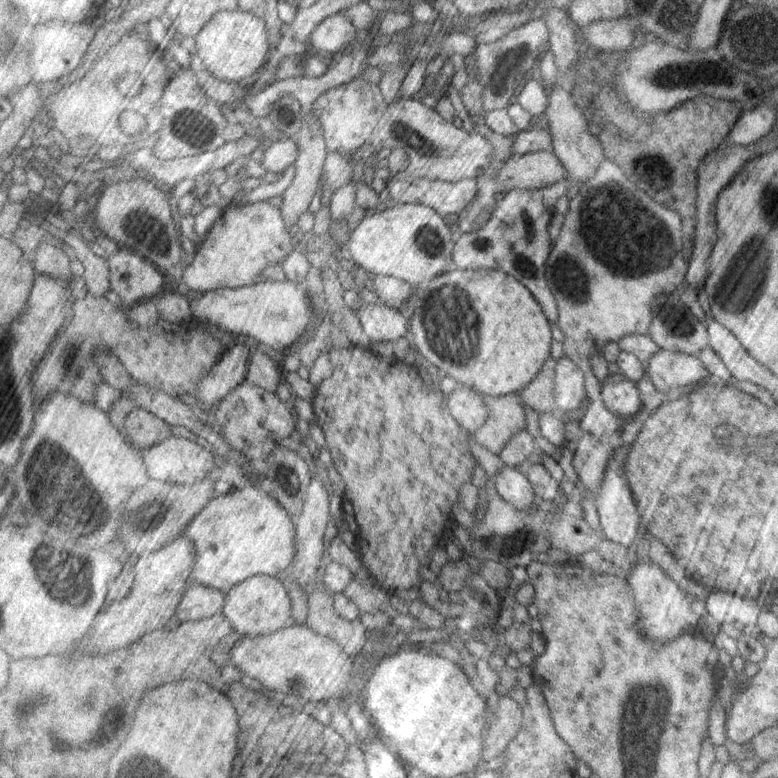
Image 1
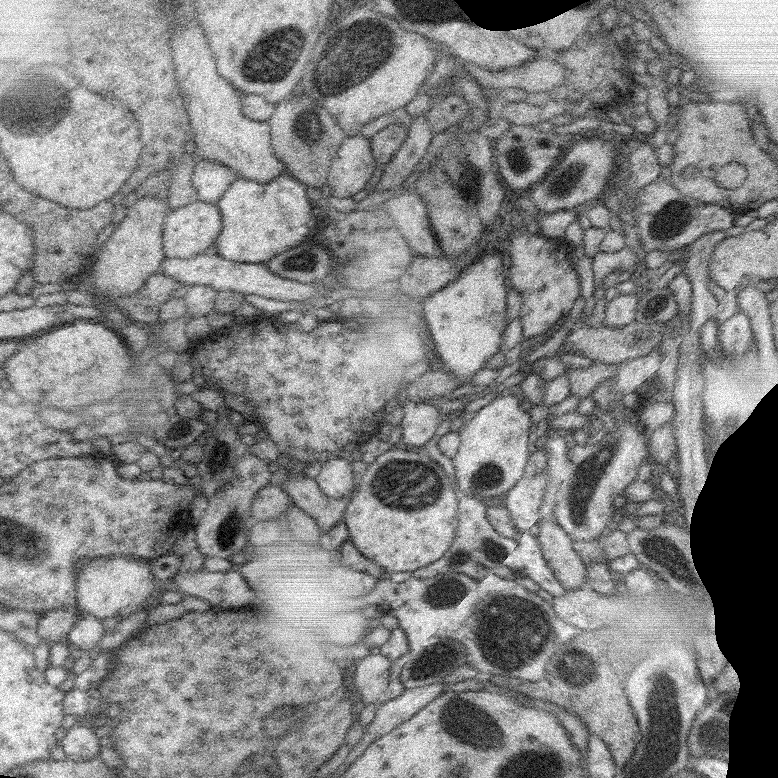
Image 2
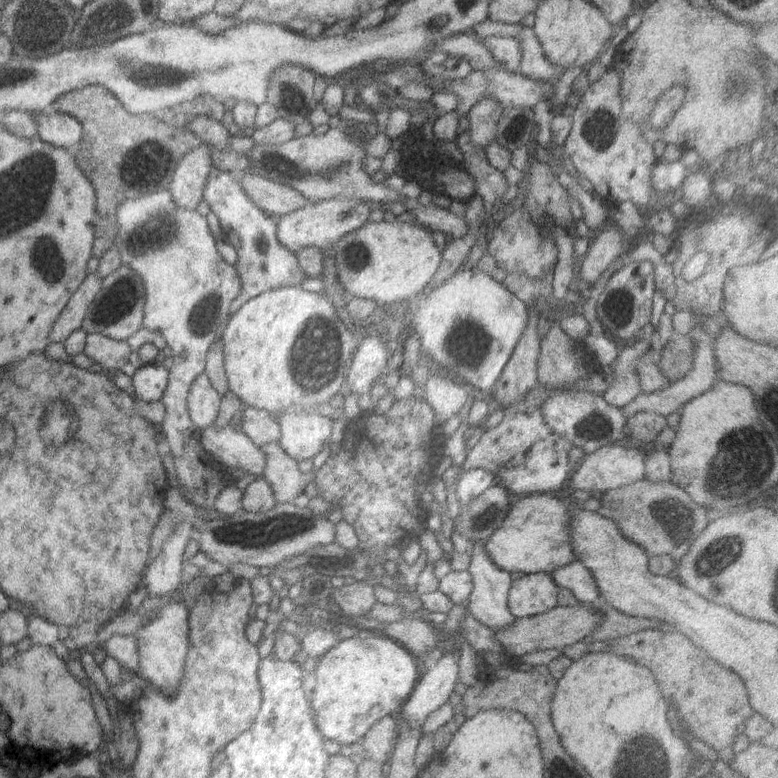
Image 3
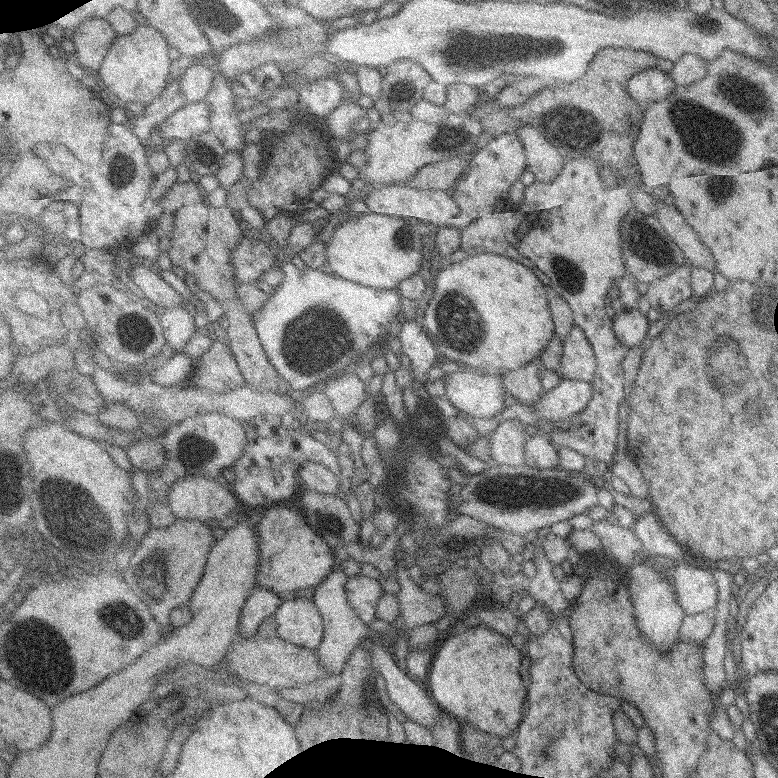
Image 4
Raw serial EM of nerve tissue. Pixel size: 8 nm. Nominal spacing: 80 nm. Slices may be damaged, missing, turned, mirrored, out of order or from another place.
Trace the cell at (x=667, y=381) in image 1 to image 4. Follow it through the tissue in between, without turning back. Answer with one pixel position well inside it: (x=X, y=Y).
(x=665, y=296)

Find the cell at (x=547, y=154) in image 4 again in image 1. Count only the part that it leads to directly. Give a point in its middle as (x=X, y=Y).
(x=582, y=153)

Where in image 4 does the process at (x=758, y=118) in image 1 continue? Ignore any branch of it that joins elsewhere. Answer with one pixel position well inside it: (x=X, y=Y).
(x=652, y=86)

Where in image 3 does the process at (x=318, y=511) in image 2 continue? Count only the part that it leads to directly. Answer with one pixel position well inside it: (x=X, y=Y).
(x=282, y=472)

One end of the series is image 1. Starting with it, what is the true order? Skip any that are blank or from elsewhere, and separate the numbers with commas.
1, 2, 3, 4

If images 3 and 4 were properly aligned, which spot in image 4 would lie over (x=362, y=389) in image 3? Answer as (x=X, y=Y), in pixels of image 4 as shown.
(x=422, y=362)

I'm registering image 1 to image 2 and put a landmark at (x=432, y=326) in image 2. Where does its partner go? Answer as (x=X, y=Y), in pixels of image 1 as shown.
(x=297, y=345)

